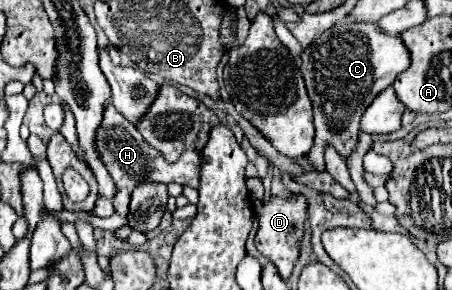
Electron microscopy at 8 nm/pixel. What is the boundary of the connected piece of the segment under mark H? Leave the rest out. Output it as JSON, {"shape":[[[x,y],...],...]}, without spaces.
{"shape":[[[106,105],[104,111],[104,119],[102,125],[96,133],[96,149],[104,161],[104,165],[108,167],[112,179],[116,181],[116,187],[122,189],[134,189],[140,183],[146,181],[158,181],[158,183],[180,183],[180,185],[188,185],[198,189],[200,187],[200,153],[198,151],[186,151],[182,153],[182,157],[168,165],[160,153],[156,153],[138,133],[138,129],[128,123],[126,119],[122,119],[122,115],[112,107]]]}

